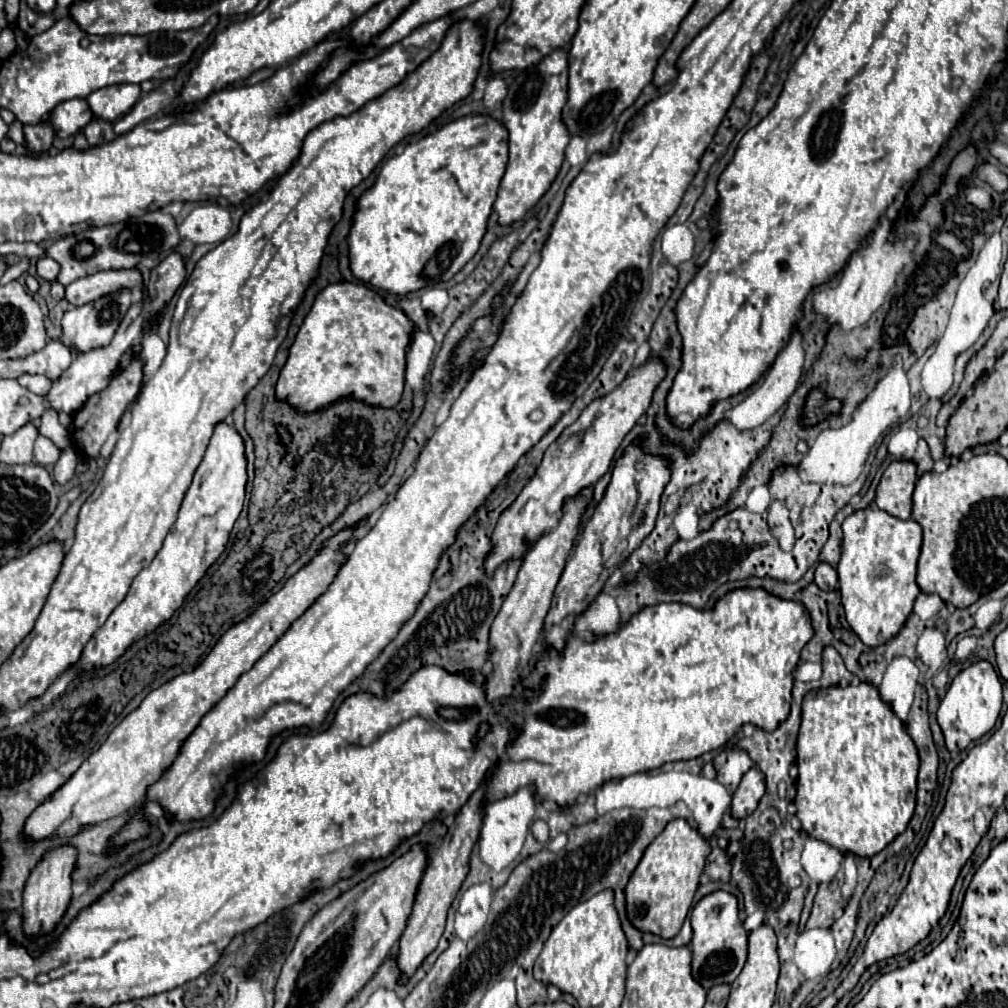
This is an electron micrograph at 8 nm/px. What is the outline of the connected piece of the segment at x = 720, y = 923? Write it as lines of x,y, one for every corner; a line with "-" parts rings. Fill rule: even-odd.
714,891
702,897
692,911
692,975
710,989
720,983
732,983
748,959
748,931
744,929
738,897
728,891

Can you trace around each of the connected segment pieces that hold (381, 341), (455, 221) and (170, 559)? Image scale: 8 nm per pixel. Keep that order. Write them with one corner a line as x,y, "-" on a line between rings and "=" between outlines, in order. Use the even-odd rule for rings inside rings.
334,283
318,293
310,313
306,315
294,345
290,347
288,361
280,371
276,397
294,403
298,411
316,411
340,397
362,399
376,407
394,407
404,389
406,349
410,345
414,323
398,309
388,305
378,293
356,283
=
466,115
440,131
410,143
402,155
390,157
378,181
358,201
350,229
350,269
378,289
406,295
422,287
450,281
478,251
508,163
508,129
490,115
=
220,421
214,427
214,435
206,449
206,455
194,473
194,481
186,491
178,519
172,525
168,537
164,539
162,549
158,551
154,561
134,577
126,599
112,611
108,621
88,641
76,667
90,669
110,665
134,641
168,621
172,613
184,603
184,597
194,589
194,585
202,579
208,567
226,549
230,531
246,499
246,465
246,447
242,435
232,423

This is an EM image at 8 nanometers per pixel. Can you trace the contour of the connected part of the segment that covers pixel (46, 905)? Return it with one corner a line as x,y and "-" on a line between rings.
60,845
58,849
52,849
46,853
40,863
32,869
26,887
24,887
24,931
26,935
40,935
40,933
52,933
56,923
62,919
68,901
72,897
72,873
76,869
78,849
74,845

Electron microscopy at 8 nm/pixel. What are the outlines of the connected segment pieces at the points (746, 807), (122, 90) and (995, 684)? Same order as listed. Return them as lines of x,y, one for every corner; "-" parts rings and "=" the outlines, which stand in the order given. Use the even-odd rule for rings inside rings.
752,767
742,777
742,781
732,797
732,815
736,819
748,817
758,807
758,801
762,799
764,791
766,791
766,777
760,769
=
120,83
120,85
102,87
90,93
86,101
96,117
102,117
106,121
116,121
136,105
140,95
142,95
140,85
=
980,661
960,671
954,677
946,697
938,707
938,725
942,727
942,733
946,737
948,751
950,753
964,751
972,741
990,733
1000,717
1000,707
1002,707
1002,683
990,663

